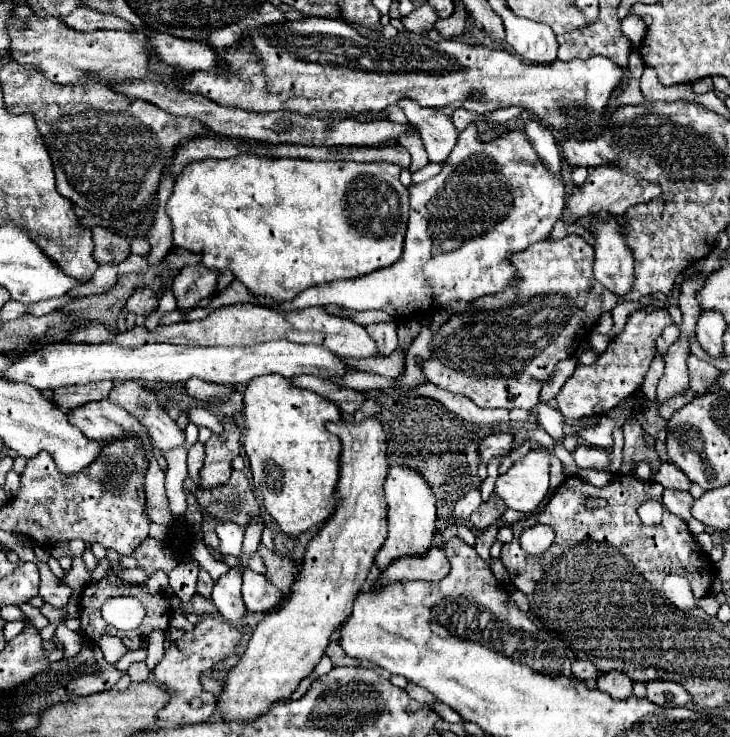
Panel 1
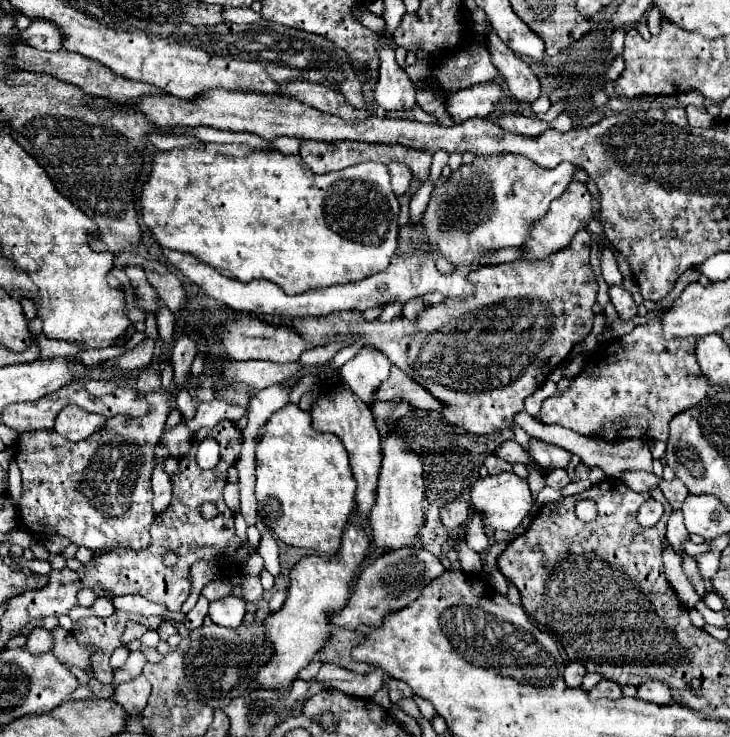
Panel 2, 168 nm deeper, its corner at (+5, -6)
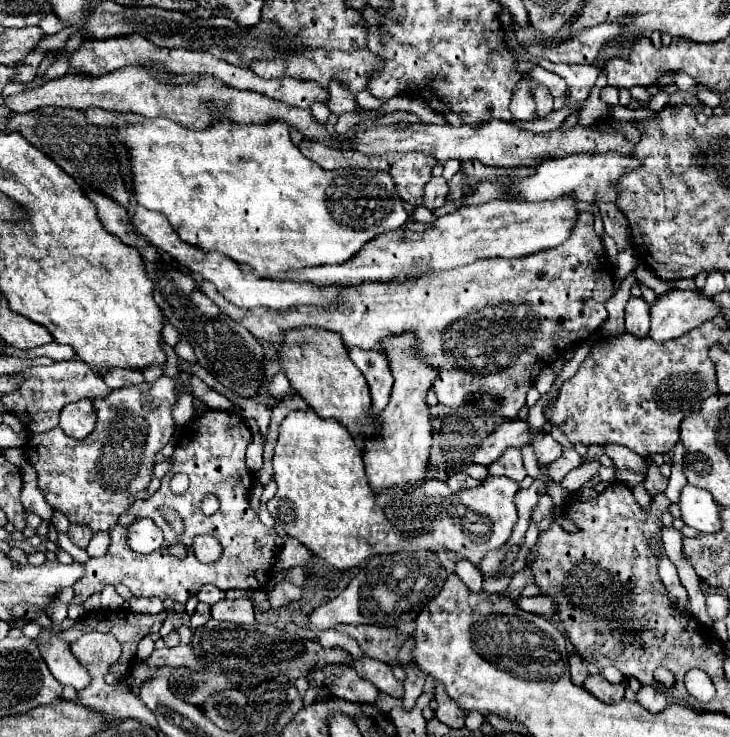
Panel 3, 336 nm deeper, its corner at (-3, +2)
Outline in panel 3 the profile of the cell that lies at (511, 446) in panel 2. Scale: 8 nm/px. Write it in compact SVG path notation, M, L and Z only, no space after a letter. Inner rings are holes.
M544 434L544 436L536 438L534 452L536 452L538 462L550 464L550 462L554 462L554 460L560 458L560 444L550 434Z

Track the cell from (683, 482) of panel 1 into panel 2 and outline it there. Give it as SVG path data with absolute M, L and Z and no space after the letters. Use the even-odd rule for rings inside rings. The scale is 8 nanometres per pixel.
M624 472L622 480L634 490L634 492L652 492L660 486L660 478L654 472Z

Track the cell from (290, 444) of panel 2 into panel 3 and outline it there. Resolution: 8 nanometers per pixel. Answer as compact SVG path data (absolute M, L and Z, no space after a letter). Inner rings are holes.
M296 410L284 418L272 462L278 492L272 500L268 500L270 516L284 528L288 536L296 538L300 544L304 544L308 550L338 570L356 568L366 558L380 554L412 550L438 552L440 548L452 550L478 564L490 550L496 550L508 542L518 520L514 494L520 490L520 484L504 476L488 476L480 486L464 488L458 492L452 492L446 482L428 478L420 486L390 488L374 494L364 474L362 452L356 446L352 434L334 418L324 420L312 410Z

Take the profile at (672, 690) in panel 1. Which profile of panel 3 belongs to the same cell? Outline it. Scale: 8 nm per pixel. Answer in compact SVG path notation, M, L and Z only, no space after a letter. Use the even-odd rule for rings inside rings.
M642 686L642 688L638 690L638 694L634 694L634 700L636 700L640 706L644 706L646 710L650 710L650 712L660 712L660 710L664 710L666 704L668 704L666 694L662 694L662 692L660 692L658 688L654 688L654 686Z

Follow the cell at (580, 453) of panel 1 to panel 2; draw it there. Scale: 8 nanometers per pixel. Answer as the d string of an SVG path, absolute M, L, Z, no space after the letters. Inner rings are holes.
M532 438L530 442L530 454L532 458L536 460L538 466L542 468L568 468L570 466L570 460L572 460L572 454L560 446L554 446L554 444L546 444L542 440L536 440Z

